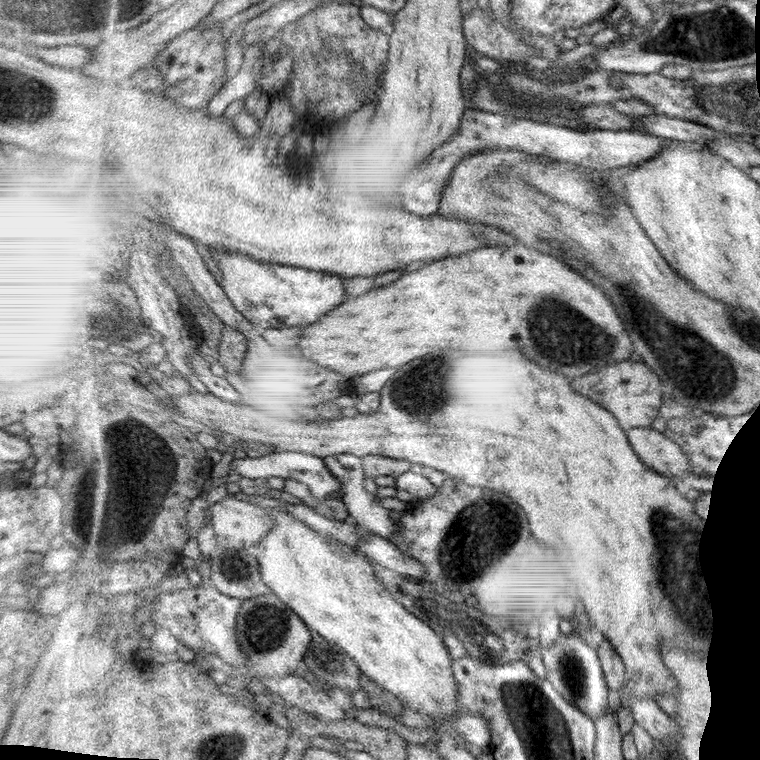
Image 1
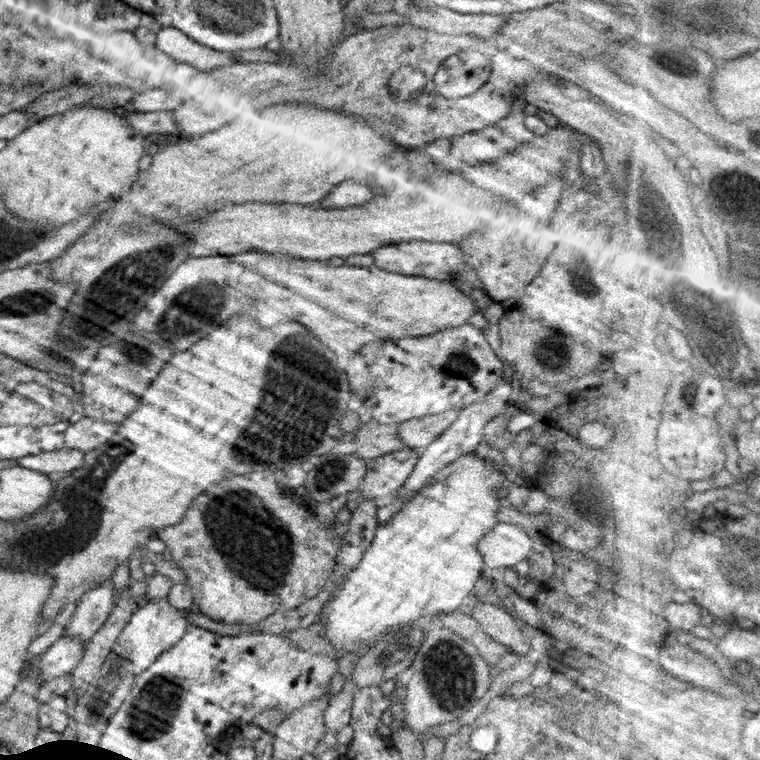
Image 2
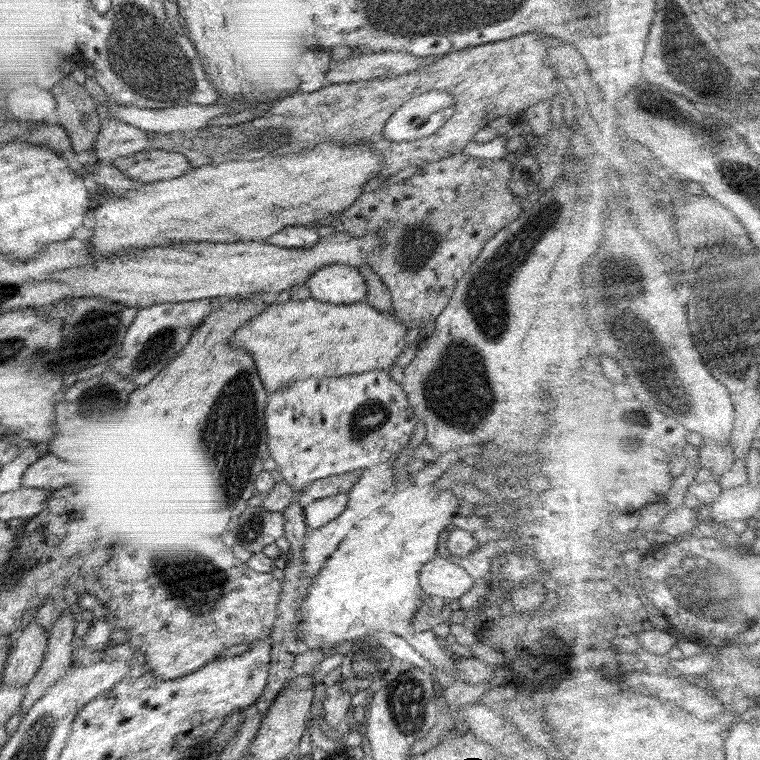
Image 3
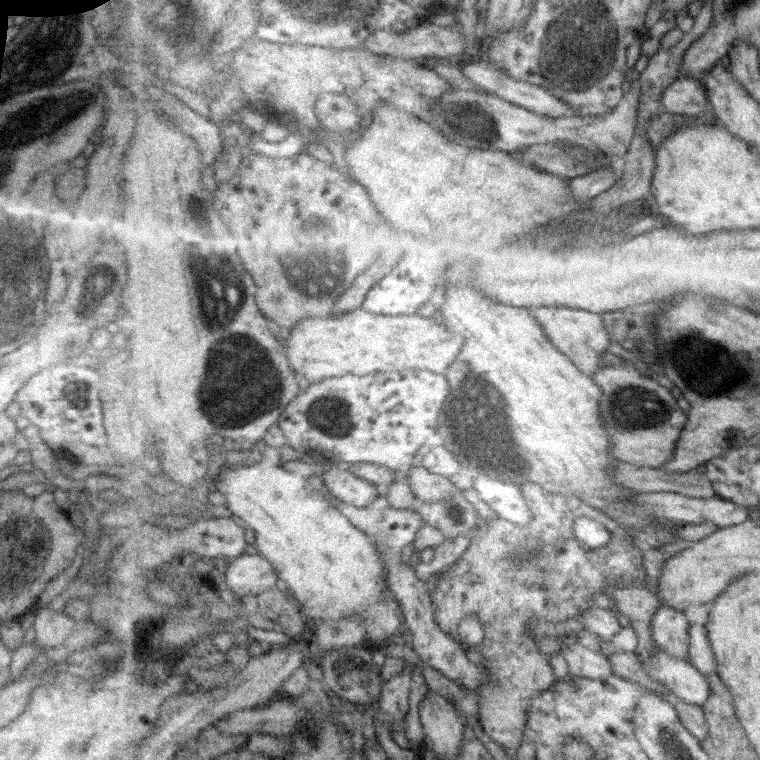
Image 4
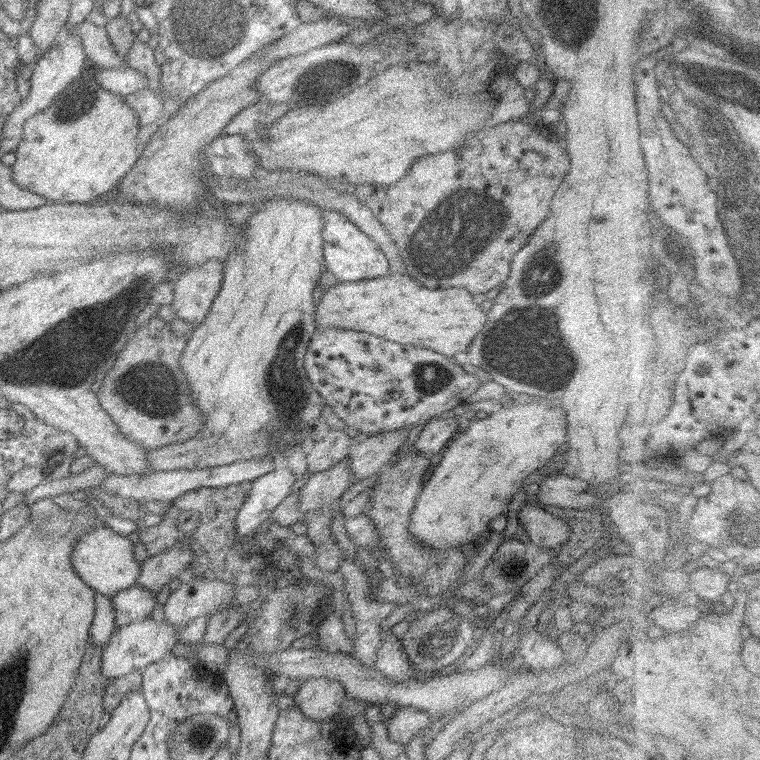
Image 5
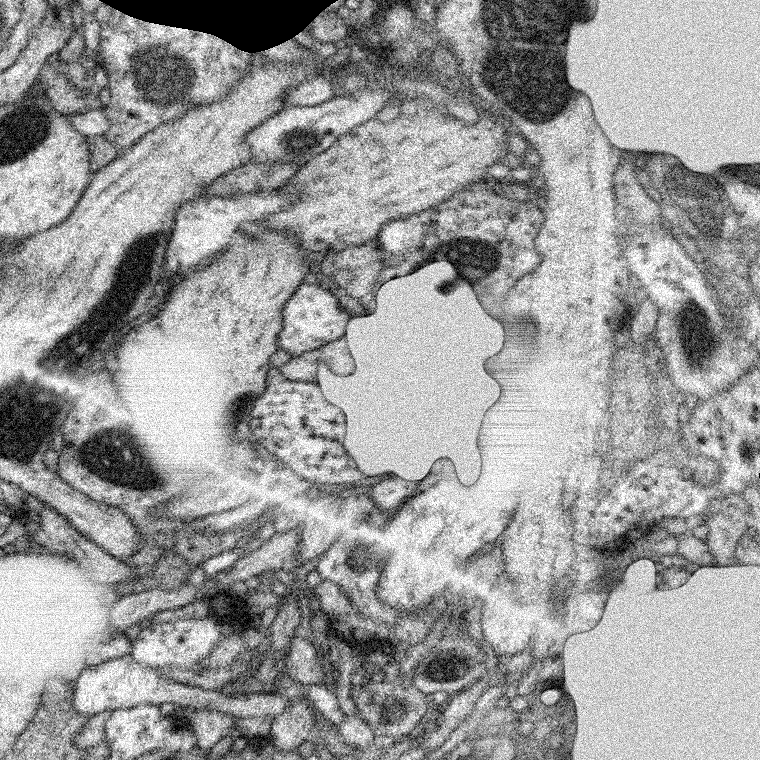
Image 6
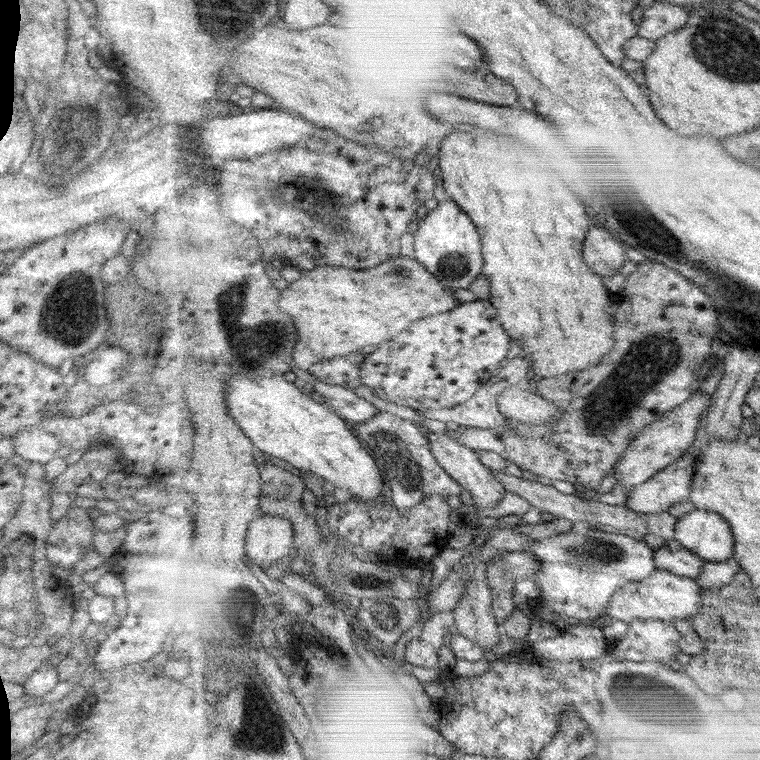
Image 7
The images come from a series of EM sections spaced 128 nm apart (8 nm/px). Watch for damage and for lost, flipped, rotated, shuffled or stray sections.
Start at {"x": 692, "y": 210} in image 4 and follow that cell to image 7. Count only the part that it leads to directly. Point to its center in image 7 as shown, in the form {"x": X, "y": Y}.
{"x": 716, "y": 78}

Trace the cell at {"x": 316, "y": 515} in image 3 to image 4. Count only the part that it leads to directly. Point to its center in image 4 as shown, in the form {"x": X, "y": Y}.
{"x": 344, "y": 486}

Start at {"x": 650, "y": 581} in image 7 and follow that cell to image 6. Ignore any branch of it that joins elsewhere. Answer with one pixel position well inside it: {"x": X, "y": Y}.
{"x": 122, "y": 683}

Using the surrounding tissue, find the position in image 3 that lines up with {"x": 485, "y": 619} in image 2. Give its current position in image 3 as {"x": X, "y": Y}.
{"x": 430, "y": 645}

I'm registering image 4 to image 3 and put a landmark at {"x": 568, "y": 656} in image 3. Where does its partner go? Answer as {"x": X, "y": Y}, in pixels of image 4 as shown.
{"x": 139, "y": 648}

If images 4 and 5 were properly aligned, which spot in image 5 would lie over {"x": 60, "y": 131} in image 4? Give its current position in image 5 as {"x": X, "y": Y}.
{"x": 693, "y": 89}

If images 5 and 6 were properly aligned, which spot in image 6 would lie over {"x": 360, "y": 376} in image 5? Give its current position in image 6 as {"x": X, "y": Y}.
{"x": 317, "y": 432}

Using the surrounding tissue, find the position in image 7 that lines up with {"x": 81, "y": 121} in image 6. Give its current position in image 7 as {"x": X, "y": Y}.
{"x": 662, "y": 46}

